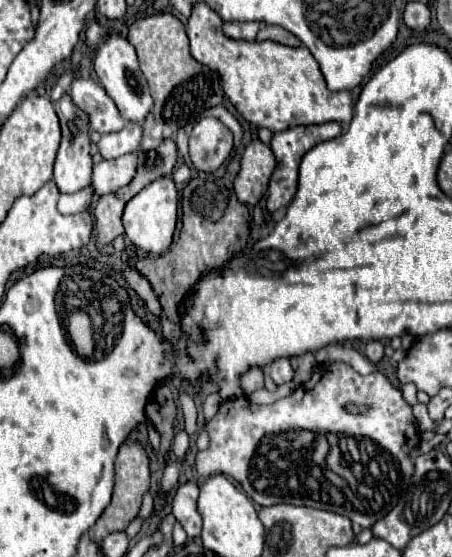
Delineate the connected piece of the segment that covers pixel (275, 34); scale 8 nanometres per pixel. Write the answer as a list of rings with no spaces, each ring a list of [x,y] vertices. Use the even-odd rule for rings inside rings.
[[[261,25],[259,33],[257,33],[257,41],[275,41],[275,43],[281,43],[281,45],[289,45],[289,47],[299,47],[301,41],[291,35],[289,31],[285,31],[283,27],[277,27],[277,25]]]

